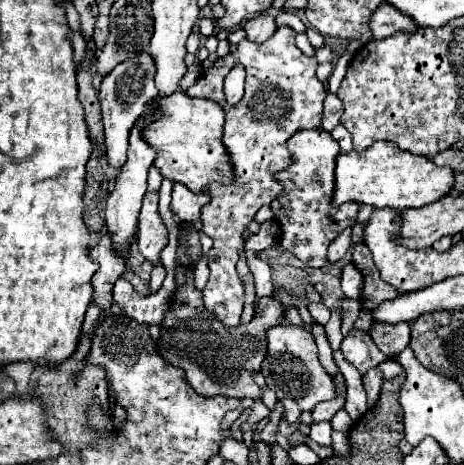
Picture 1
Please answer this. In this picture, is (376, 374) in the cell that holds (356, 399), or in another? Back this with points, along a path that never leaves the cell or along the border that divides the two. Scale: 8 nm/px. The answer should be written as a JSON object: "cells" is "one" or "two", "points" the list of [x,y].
{"cells":"two","points":[[363,376],[363,386],[367,395],[367,402],[369,408]]}

